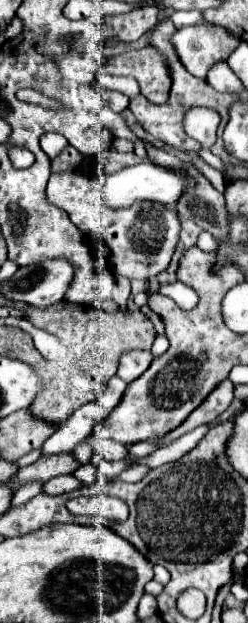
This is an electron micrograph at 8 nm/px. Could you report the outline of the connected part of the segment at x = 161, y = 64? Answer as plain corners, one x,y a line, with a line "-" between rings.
155,46
107,56
101,70
107,74
131,76
139,82
141,94
147,100
155,104
167,102
167,94
171,90
171,70
167,58

